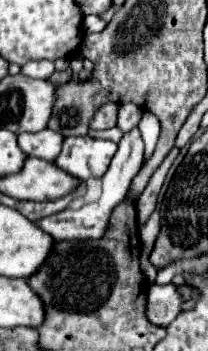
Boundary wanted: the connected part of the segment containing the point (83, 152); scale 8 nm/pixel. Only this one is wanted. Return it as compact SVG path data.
M92 136L66 138L56 164L80 180L102 178L116 150L118 146L112 140L98 140Z

